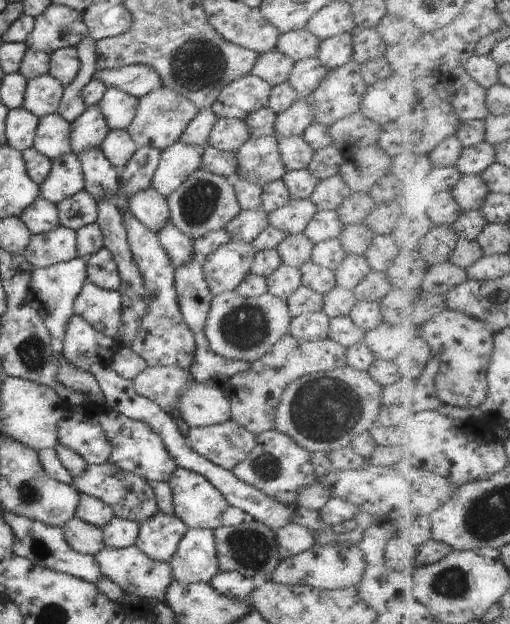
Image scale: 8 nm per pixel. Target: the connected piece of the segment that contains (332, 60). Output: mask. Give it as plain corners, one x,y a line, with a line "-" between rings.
344,33
321,41
316,58
326,66
327,71
343,67
352,59
352,34

